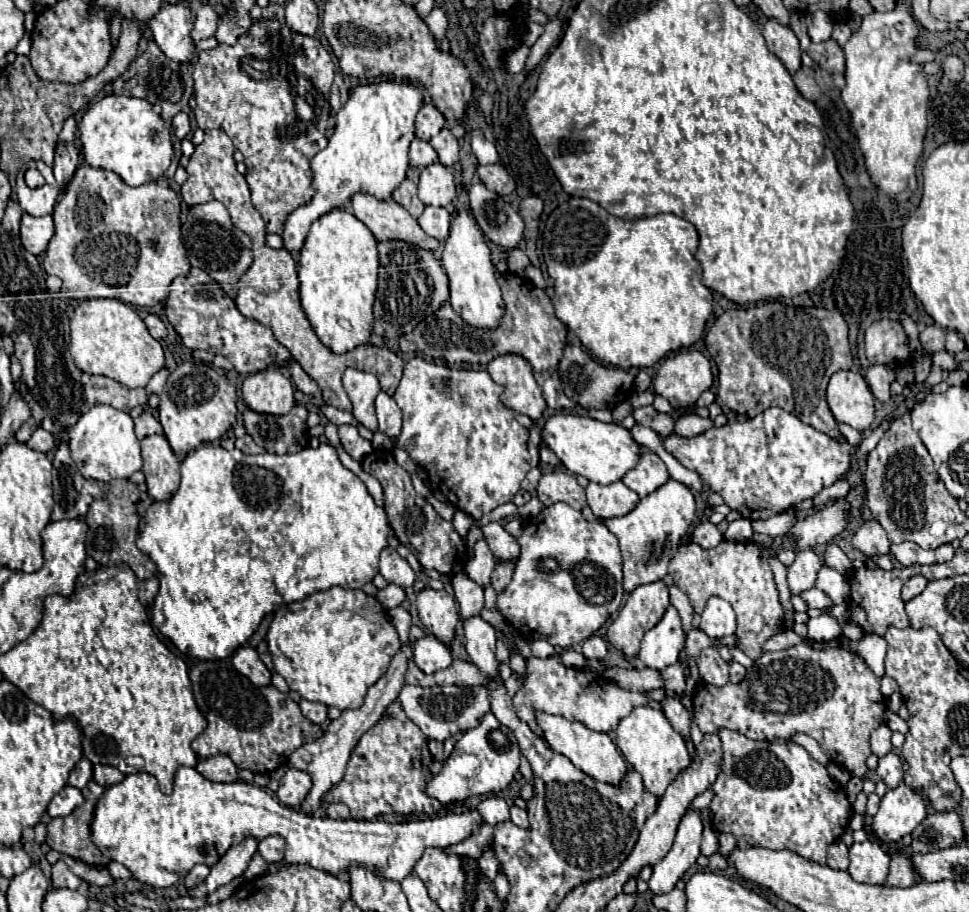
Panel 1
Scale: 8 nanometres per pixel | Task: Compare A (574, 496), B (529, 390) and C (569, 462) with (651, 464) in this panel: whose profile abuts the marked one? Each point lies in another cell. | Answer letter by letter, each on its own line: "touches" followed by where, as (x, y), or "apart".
A: apart
B: apart
C: touches (634, 466)

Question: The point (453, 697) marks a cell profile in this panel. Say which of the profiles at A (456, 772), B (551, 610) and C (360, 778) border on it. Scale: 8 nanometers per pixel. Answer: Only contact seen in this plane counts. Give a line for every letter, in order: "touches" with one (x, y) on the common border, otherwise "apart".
A: touches (477, 723)
B: apart
C: touches (412, 720)

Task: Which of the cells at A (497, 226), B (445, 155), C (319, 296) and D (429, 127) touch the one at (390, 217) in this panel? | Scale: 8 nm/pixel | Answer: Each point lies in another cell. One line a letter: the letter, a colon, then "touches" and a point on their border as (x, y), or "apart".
A: apart
B: apart
C: touches (365, 225)
D: apart

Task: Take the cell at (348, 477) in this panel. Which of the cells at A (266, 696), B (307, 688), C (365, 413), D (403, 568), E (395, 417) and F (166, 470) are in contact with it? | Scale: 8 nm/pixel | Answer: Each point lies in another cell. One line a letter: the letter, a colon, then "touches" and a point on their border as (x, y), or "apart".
A: touches (213, 660)
B: touches (317, 592)
C: apart
D: touches (378, 557)
E: apart
F: touches (177, 487)

